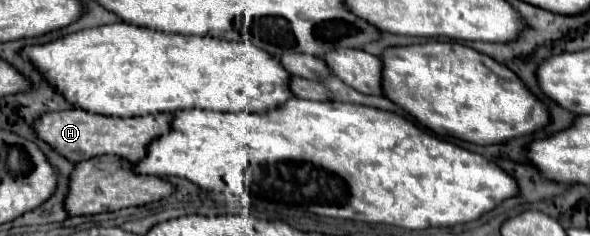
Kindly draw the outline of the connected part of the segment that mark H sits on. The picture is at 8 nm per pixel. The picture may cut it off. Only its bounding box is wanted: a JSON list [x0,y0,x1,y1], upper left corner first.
[33,109,171,163]

